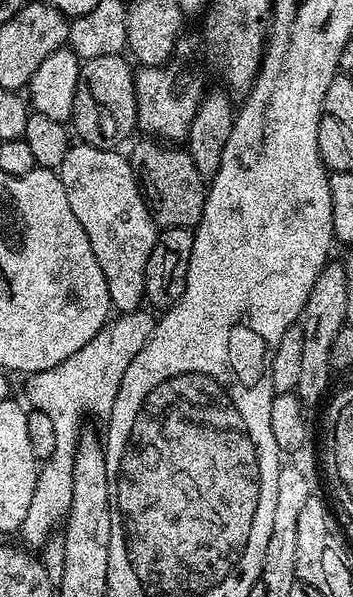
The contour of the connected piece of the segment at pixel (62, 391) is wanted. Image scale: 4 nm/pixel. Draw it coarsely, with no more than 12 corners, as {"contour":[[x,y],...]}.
{"contour":[[148,309],[114,317],[75,356],[28,375],[55,452],[19,531],[39,545],[68,515],[85,414],[109,415],[153,335]]}

